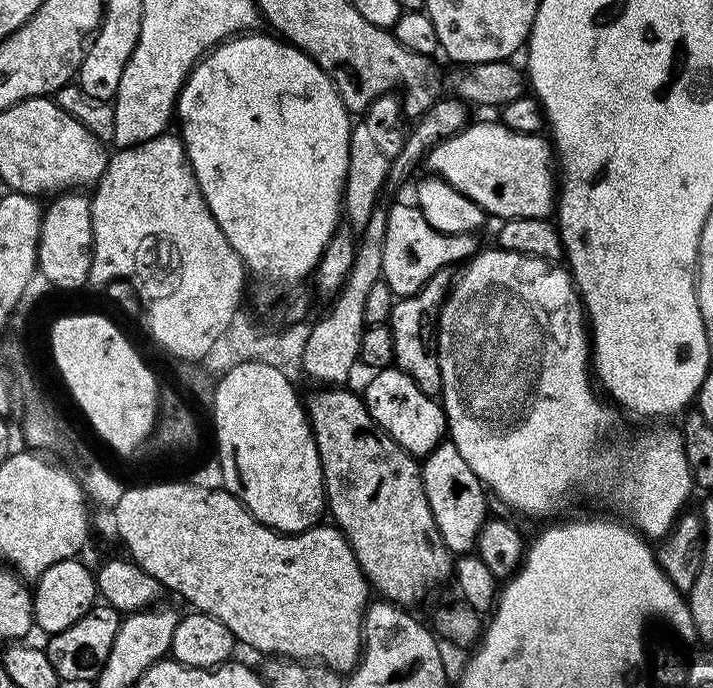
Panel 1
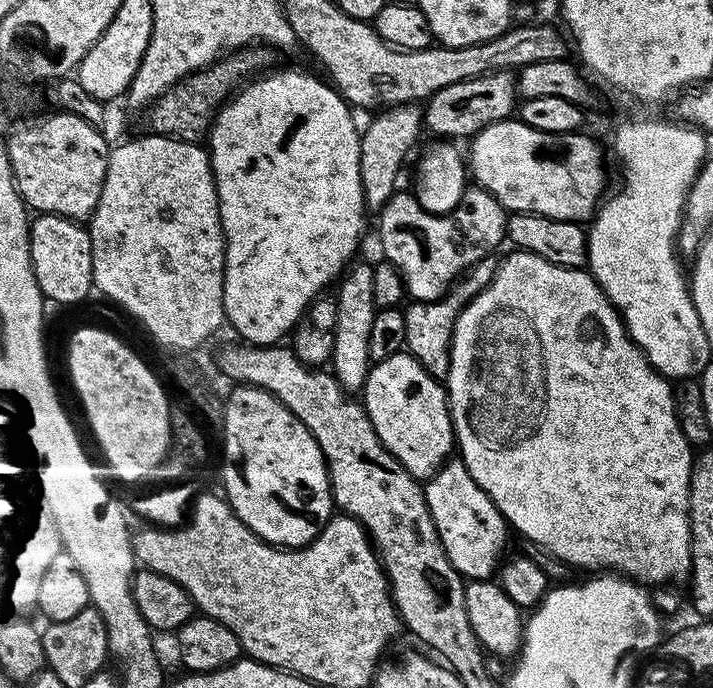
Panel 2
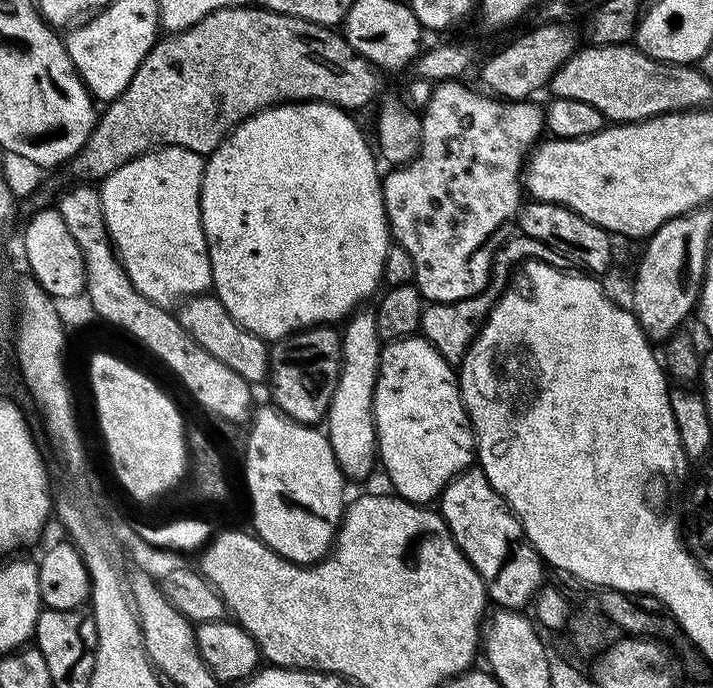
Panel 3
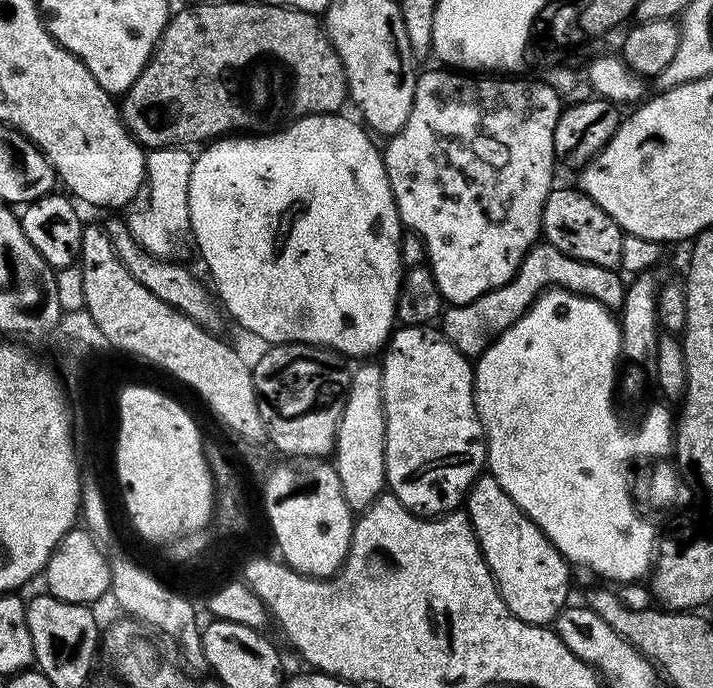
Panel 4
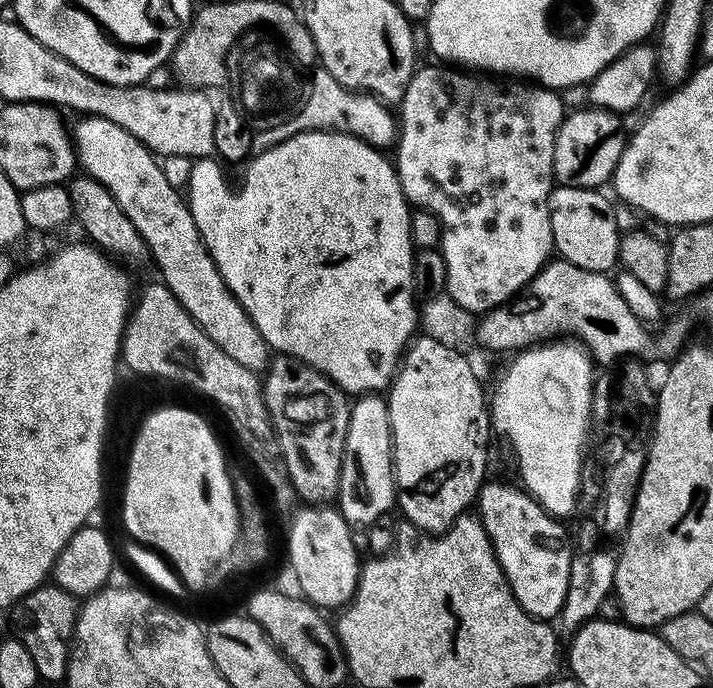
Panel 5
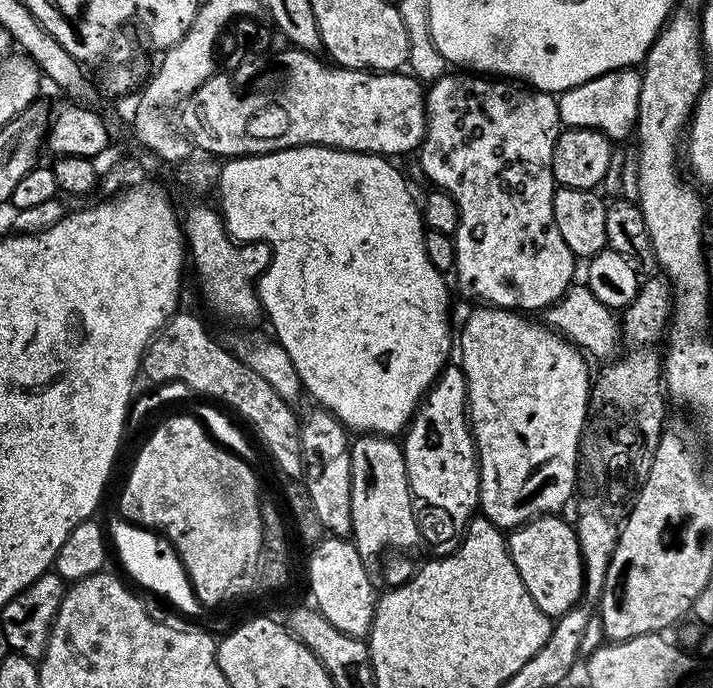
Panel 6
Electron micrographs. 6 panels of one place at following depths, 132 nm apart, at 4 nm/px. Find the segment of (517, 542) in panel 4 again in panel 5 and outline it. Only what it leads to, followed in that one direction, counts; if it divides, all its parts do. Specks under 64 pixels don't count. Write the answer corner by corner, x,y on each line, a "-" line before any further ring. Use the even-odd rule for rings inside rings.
491,480
481,484
480,494
474,501
475,511
482,526
486,526
494,554
506,574
514,598
518,598
518,606
538,620
551,621
559,617
566,602
566,590
570,590
574,548
569,533
567,536
560,525
563,523
532,499
523,487

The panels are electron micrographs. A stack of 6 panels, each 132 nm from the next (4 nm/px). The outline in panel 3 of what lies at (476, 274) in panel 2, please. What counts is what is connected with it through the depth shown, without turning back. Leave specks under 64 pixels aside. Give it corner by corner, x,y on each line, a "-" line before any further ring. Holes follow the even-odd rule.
513,234
498,250
498,254
494,254
488,284
481,292
470,298
462,298
458,302
450,302
449,304
429,303
425,307
420,323
420,332
424,339
429,340
434,346
434,350
438,350
438,354
442,354
442,358
446,358
448,364
459,366
464,363
464,355
468,352
471,344
475,342
481,326
492,313
493,306
500,301
500,296
508,289
517,269
527,264
529,260
541,260
543,264
548,264
552,268
567,269
570,264
565,256
558,254
558,250
546,246
546,242
538,242
538,238

